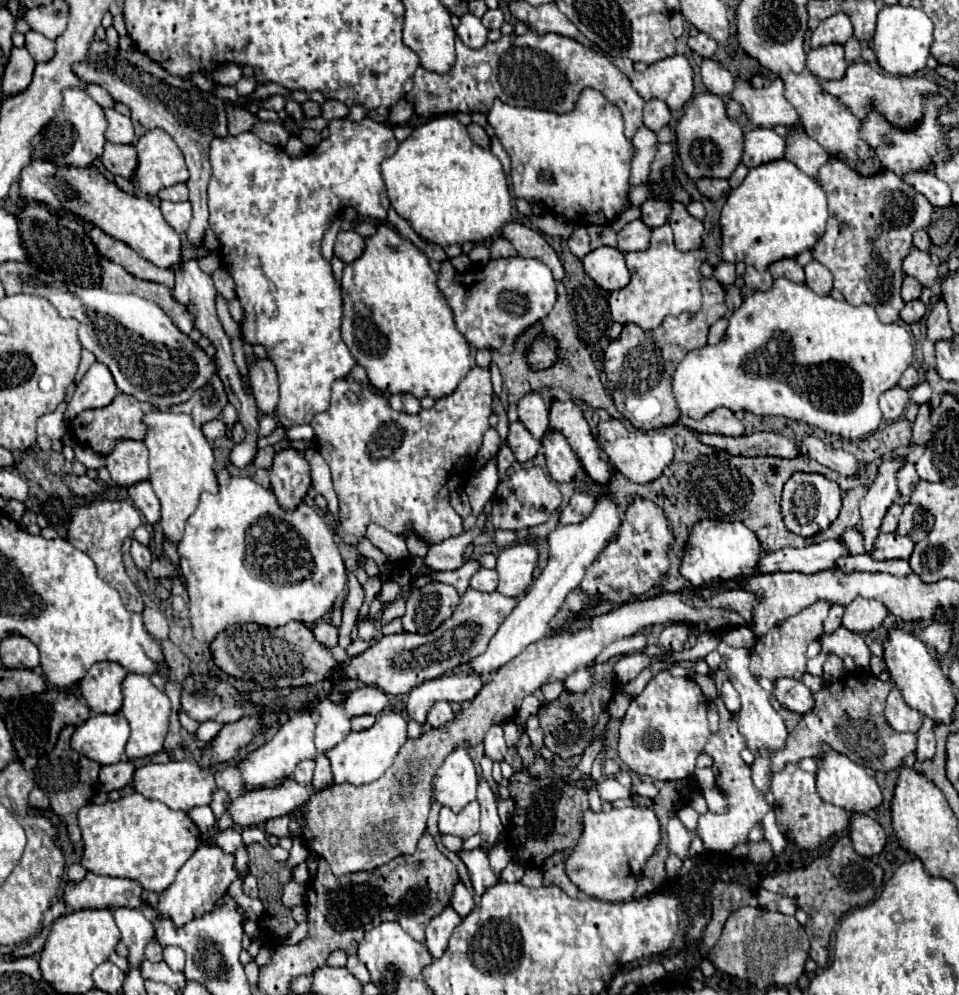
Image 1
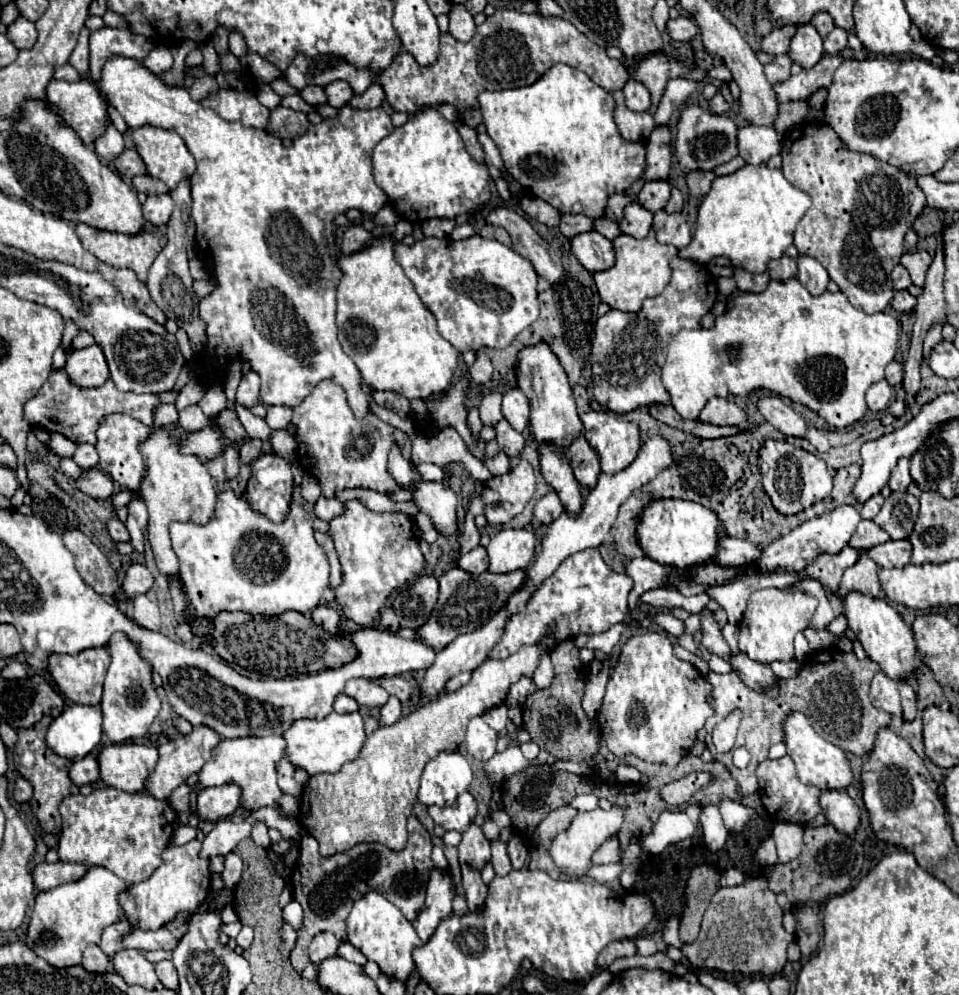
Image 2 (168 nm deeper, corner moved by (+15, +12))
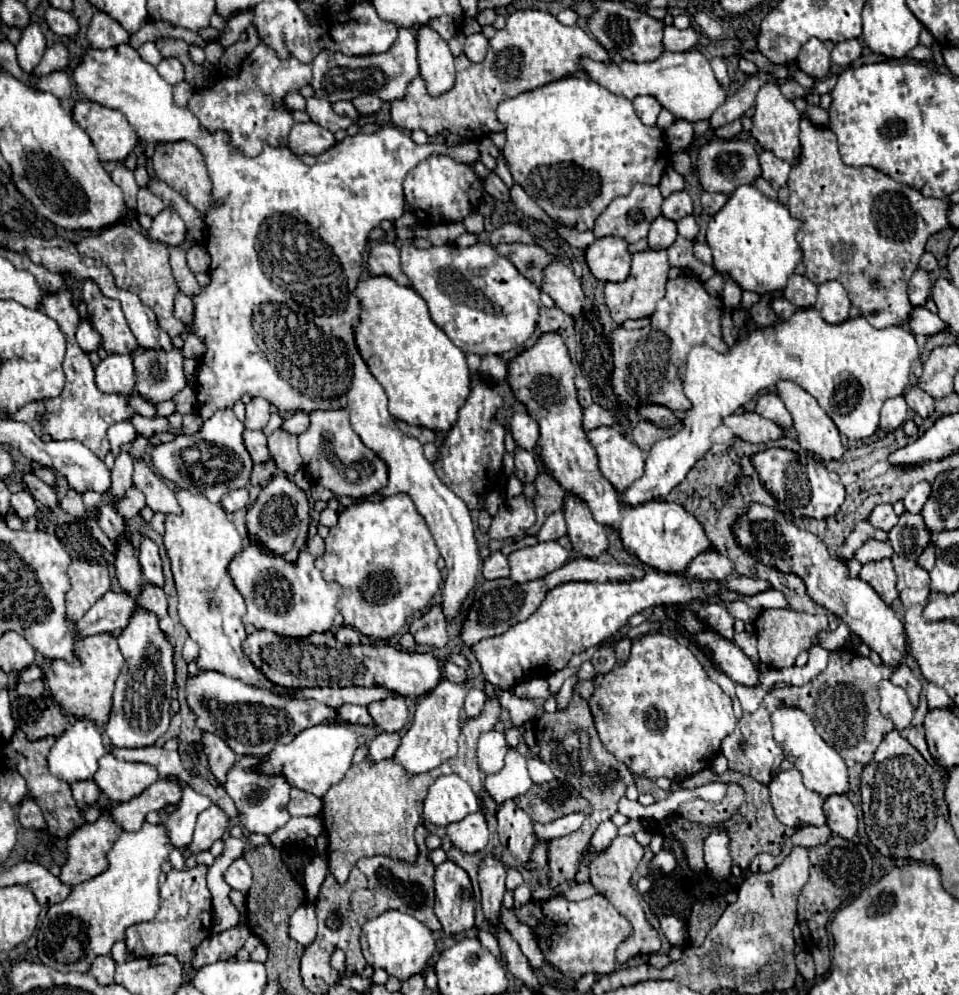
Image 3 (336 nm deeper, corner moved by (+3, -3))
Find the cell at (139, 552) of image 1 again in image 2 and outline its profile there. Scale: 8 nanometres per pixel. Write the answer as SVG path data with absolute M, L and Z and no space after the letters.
M111 517L107 521L107 531L111 535L113 541L129 541L129 533L127 533L127 527L117 519L117 517Z

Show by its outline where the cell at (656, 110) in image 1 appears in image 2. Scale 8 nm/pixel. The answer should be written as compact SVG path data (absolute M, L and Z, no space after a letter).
M629 79L623 87L623 93L625 93L627 109L631 109L631 111L647 111L649 109L649 105L651 105L649 89L641 81Z

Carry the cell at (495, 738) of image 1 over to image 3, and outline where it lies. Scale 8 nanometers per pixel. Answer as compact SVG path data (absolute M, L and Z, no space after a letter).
M489 730L481 734L479 746L477 746L477 758L479 758L479 768L485 774L495 774L503 768L503 760L507 754L509 746L505 742L505 736L499 734L497 730Z

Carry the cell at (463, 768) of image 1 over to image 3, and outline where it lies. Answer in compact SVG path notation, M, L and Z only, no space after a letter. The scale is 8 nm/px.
M457 774L439 776L425 798L423 818L435 826L447 826L451 822L461 822L465 816L481 808L477 794L471 786Z

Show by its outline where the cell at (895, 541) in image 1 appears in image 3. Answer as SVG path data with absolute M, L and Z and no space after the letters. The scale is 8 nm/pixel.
M869 540L869 542L865 542L865 544L855 552L855 558L857 558L861 564L875 562L875 560L883 560L883 558L891 558L891 556L893 556L893 548L891 548L887 542L879 542L879 540Z

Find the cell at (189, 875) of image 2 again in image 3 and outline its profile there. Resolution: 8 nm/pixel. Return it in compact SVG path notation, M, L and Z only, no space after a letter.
M197 864L195 868L185 868L185 870L171 870L167 874L165 884L161 886L161 904L157 916L151 922L133 924L127 930L127 946L129 950L135 952L137 958L173 954L181 960L185 970L191 968L193 950L203 938L203 932L197 934L195 930L211 928L211 892L205 884L205 874L207 874L205 864Z

